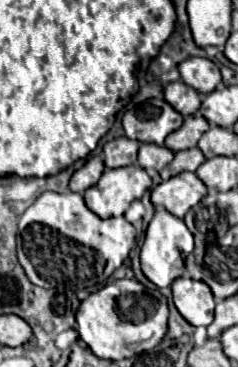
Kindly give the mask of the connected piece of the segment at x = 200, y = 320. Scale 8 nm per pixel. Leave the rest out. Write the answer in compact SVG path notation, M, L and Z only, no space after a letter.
M188 276L174 280L172 284L174 304L186 322L192 326L210 326L214 320L214 296L204 282L196 282Z

